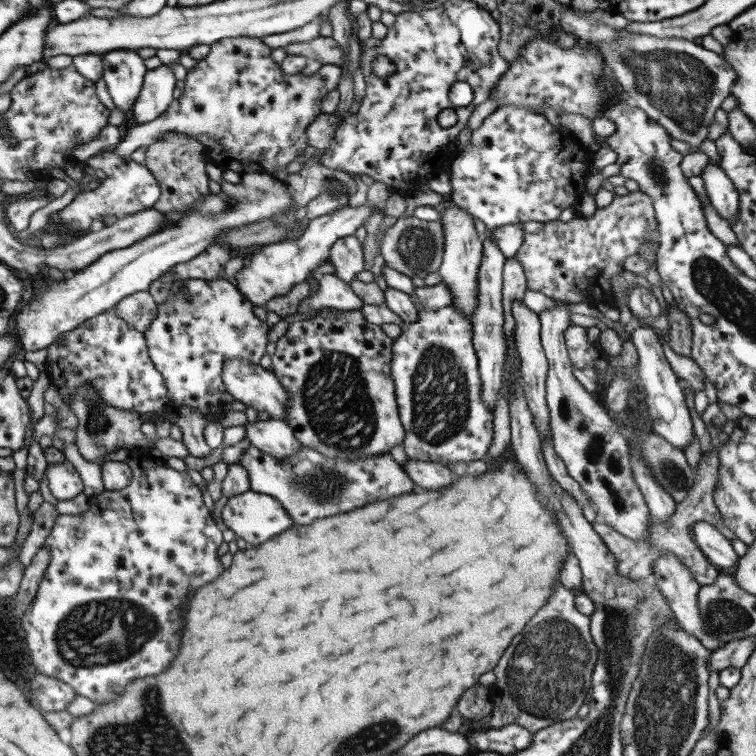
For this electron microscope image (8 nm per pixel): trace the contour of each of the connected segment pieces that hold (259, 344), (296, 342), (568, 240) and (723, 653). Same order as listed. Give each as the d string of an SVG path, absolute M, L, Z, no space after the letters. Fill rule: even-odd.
M227 278L216 280L188 279L175 295L170 295L168 300L158 304L158 314L152 324L144 332L148 355L158 372L163 376L168 387L168 399L176 406L188 405L206 414L212 421L212 414L216 420L224 416L228 408L220 400L222 392L226 391L222 382L222 363L226 359L244 358L254 363L260 362L266 354L266 336L271 330L266 320L260 320L254 314L254 305L238 288L235 283Z
M322 309L314 317L288 325L271 355L271 371L288 392L286 422L300 444L335 460L388 454L393 446L403 444L406 432L398 414L390 370L392 343L393 339L382 331L380 325L368 322L360 309Z
M642 191L615 195L612 202L597 208L592 218L576 214L570 221L522 222L524 242L514 256L524 269L526 290L564 299L571 304L586 302L592 306L602 300L615 300L612 277L622 272L628 256L635 255L642 241L660 246L658 220L652 198Z
M746 636L746 638L728 641L722 648L715 650L708 659L708 670L720 673L724 668L741 669L754 650L752 637Z

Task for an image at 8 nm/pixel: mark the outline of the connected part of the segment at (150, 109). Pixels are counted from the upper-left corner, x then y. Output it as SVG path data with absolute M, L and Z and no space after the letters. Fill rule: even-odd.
M167 65L147 70L132 115L136 125L146 125L160 117L174 100L173 92L178 81Z

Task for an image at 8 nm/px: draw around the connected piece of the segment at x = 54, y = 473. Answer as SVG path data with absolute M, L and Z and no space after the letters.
M67 459L48 466L45 480L57 500L70 500L83 492L83 481L77 469Z

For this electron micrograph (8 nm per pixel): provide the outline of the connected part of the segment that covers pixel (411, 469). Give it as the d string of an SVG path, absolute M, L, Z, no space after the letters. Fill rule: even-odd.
M408 459L403 465L404 473L417 488L436 490L448 486L457 476L446 465L422 460Z

